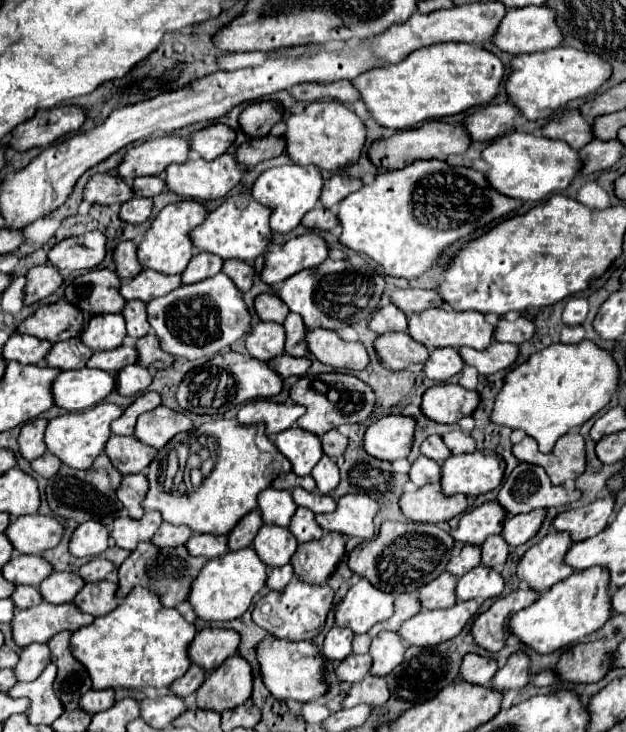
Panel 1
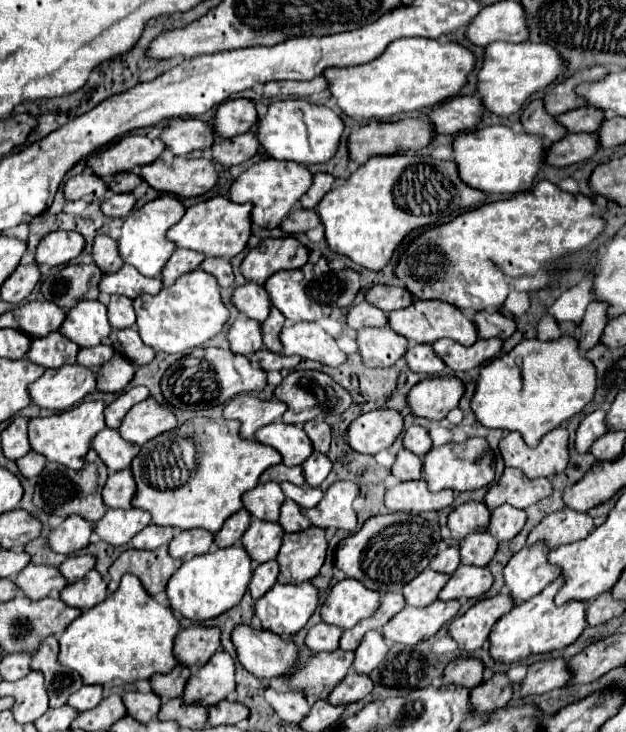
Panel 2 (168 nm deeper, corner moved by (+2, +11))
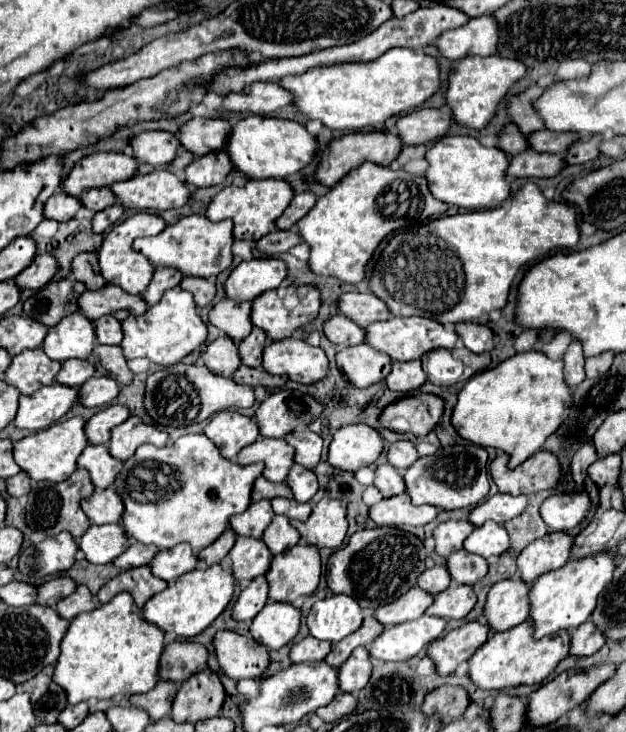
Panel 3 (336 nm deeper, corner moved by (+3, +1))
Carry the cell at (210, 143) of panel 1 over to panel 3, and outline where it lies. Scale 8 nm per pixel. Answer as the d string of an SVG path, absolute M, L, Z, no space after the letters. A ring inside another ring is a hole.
M142 132L130 138L132 156L138 162L146 162L152 166L164 166L174 160L180 142L170 132Z

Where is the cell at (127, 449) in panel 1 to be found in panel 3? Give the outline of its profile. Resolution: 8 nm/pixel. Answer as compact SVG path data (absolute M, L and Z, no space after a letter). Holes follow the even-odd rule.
M94 444L86 446L76 462L78 462L78 468L84 468L90 474L90 480L98 490L108 488L124 466L120 460L108 454L106 446L94 446Z

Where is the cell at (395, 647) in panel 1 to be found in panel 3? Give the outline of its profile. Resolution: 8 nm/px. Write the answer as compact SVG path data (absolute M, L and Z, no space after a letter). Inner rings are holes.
M360 646L338 668L340 690L342 692L358 692L358 690L362 690L370 680L370 672L372 672L370 654L366 652L366 648Z

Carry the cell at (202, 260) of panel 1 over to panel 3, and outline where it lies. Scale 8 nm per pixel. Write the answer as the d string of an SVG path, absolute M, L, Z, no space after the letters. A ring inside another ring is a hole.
M156 268L152 282L148 284L148 290L144 290L142 298L144 302L148 302L148 306L154 306L156 302L160 302L162 294L170 288L176 288L182 280L182 274L178 270L172 268Z

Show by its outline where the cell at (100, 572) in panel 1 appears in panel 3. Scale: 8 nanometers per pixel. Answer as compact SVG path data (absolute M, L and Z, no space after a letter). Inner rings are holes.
M60 576L60 578L52 578L48 582L44 582L42 586L38 586L38 598L36 598L36 604L42 604L42 606L56 606L58 600L70 596L74 592L76 584L66 578L66 576Z

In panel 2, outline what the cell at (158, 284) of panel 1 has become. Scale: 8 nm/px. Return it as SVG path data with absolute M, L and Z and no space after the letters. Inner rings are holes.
M123 266L119 272L105 274L103 280L99 282L99 288L103 294L123 294L127 298L137 298L139 294L157 294L163 284L161 278L149 278L141 276L133 266Z

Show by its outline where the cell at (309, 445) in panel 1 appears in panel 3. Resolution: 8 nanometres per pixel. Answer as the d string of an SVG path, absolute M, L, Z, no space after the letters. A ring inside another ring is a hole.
M260 436L260 438L256 438L256 442L252 442L250 446L240 450L236 462L244 464L244 466L262 462L264 478L268 478L270 482L284 482L290 466L294 464L292 458L294 458L294 450L286 440Z

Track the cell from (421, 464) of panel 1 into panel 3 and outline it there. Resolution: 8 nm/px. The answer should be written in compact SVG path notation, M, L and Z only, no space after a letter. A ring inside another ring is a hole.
M382 464L382 466L376 468L376 472L374 472L374 486L380 490L380 494L384 498L398 496L406 488L402 474L396 468L388 466L388 464Z

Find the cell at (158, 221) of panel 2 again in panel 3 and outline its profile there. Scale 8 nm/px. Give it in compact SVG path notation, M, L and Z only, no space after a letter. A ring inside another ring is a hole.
M138 212L134 216L130 216L128 220L124 220L122 224L116 224L112 226L106 234L104 234L104 240L102 240L102 246L98 250L98 264L100 264L100 274L102 278L106 280L106 284L112 284L112 286L120 286L124 288L124 292L128 294L144 294L146 286L150 284L152 280L152 274L154 274L154 268L152 264L138 252L132 250L132 242L134 238L138 236L156 236L164 230L166 222L156 216L156 214L148 214L148 212Z

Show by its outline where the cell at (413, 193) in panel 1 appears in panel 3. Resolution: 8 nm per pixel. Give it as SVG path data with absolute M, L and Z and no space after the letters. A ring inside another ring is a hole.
M372 162L350 170L328 194L320 196L312 210L296 222L296 230L310 246L308 266L316 276L334 276L356 284L364 278L364 266L386 234L408 226L412 220L426 222L446 212L448 204L436 200L424 176L390 170Z

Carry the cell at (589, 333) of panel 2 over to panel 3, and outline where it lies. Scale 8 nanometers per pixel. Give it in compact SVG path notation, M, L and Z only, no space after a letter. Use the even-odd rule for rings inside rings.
M572 342L564 354L564 382L574 388L584 380L584 354L580 342Z

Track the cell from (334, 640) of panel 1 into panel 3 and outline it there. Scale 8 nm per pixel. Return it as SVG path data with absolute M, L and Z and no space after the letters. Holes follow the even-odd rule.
M306 636L304 640L300 640L298 644L294 644L290 648L290 660L292 662L316 662L316 660L324 660L326 654L330 652L330 642L320 642L312 636Z

